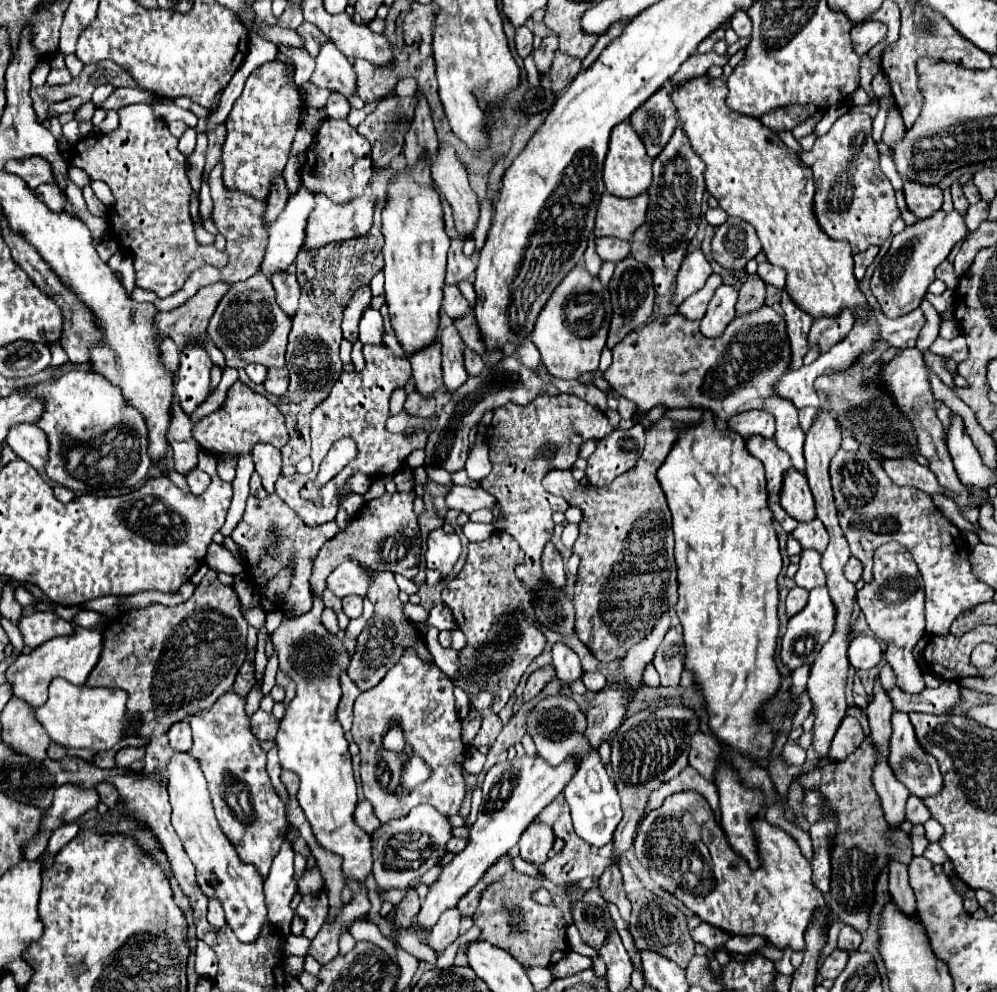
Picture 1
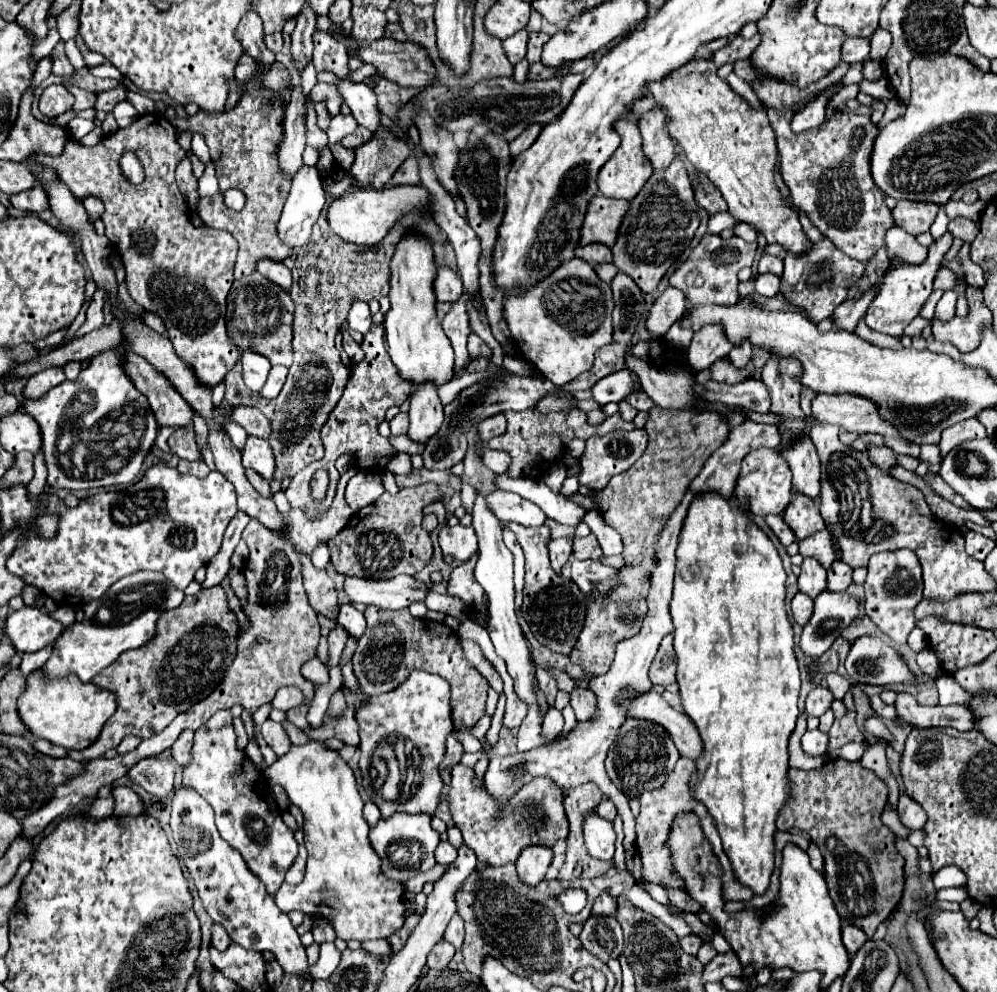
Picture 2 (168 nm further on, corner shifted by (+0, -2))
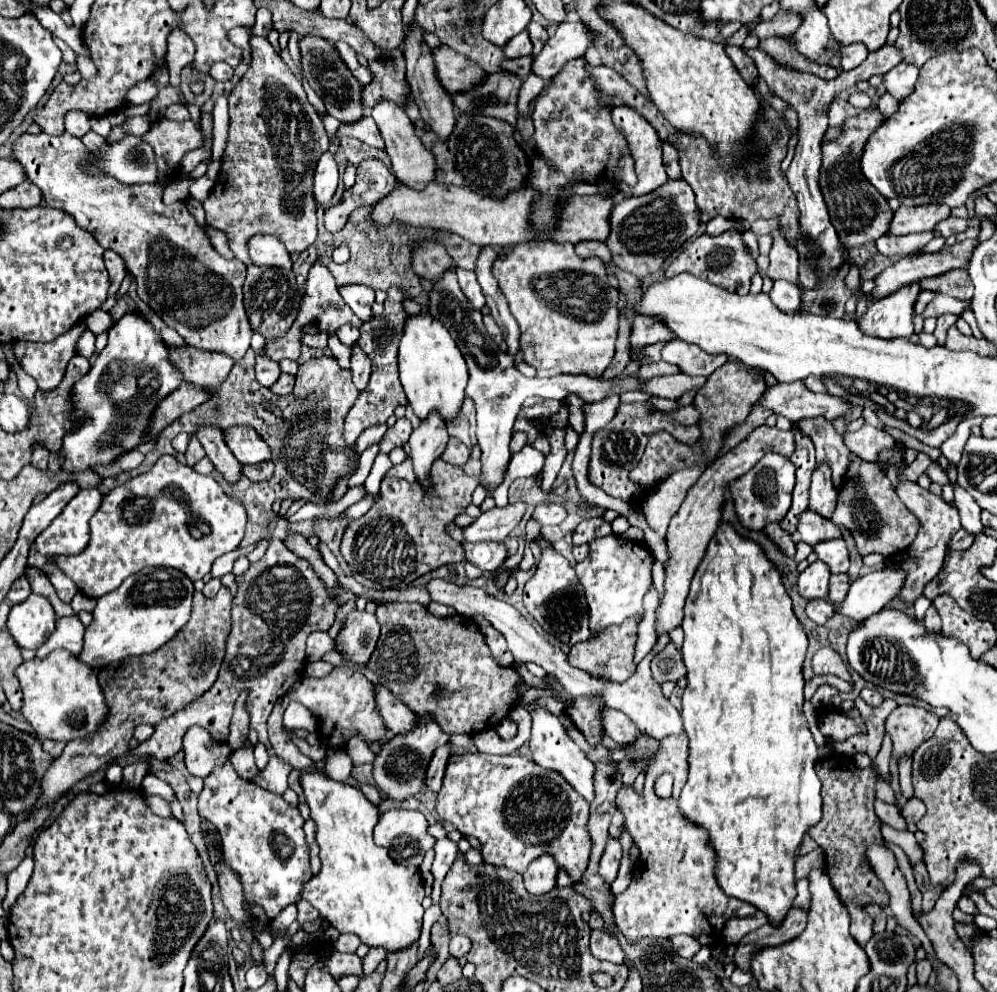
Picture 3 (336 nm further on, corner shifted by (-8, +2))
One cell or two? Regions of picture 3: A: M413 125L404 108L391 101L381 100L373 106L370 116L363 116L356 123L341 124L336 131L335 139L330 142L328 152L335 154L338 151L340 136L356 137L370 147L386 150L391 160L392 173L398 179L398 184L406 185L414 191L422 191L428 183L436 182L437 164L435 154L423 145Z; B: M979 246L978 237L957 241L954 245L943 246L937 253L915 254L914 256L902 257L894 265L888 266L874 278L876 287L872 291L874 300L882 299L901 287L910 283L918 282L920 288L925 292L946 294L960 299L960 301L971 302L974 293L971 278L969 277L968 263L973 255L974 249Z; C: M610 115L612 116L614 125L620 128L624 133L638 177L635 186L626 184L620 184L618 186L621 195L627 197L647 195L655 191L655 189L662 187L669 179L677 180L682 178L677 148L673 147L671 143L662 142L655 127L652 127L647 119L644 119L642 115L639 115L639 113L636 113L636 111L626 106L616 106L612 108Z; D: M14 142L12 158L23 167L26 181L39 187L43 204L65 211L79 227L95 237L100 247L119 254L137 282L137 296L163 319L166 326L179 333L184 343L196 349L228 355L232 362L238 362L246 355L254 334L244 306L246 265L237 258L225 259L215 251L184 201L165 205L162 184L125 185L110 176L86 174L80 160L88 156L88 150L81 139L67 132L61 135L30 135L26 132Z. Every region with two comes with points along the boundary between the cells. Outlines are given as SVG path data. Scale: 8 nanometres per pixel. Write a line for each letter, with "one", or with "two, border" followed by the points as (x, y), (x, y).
A: two, border (371, 114), (379, 132), (386, 149)
B: two, border (965, 269), (948, 270), (945, 273), (923, 277), (917, 281)
C: two, border (662, 142), (662, 162), (665, 172), (670, 178)
D: one

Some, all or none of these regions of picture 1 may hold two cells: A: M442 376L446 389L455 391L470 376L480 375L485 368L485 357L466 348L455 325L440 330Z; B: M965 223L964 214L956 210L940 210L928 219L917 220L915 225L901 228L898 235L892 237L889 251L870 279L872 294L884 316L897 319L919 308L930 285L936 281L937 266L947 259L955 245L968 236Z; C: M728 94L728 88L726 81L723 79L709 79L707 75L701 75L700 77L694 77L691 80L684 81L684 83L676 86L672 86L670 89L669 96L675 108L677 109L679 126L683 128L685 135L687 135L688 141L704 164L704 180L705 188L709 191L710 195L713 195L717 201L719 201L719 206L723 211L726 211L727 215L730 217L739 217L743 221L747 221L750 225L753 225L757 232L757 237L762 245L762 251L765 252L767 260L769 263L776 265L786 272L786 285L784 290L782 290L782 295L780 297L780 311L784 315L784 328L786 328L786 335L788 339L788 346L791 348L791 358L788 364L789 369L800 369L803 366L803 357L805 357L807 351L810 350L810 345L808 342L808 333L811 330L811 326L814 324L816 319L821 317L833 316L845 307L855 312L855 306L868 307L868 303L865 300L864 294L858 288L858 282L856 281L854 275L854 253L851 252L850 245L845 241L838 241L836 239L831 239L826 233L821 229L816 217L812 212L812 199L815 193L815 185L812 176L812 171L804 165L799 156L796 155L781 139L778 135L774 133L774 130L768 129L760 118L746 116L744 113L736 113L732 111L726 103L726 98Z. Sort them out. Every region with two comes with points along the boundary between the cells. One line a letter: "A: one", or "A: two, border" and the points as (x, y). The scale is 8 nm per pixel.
A: two, border (466, 348), (463, 351), (463, 364), (469, 376)
B: one
C: two, border (784, 290), (794, 302), (816, 318)

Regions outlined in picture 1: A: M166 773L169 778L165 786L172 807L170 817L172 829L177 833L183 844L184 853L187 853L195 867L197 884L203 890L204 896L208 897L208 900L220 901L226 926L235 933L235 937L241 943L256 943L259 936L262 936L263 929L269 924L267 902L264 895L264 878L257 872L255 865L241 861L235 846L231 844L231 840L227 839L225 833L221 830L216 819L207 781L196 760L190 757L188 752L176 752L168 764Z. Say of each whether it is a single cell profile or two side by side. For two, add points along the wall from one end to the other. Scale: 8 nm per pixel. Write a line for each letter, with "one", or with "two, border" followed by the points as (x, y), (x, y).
A: one

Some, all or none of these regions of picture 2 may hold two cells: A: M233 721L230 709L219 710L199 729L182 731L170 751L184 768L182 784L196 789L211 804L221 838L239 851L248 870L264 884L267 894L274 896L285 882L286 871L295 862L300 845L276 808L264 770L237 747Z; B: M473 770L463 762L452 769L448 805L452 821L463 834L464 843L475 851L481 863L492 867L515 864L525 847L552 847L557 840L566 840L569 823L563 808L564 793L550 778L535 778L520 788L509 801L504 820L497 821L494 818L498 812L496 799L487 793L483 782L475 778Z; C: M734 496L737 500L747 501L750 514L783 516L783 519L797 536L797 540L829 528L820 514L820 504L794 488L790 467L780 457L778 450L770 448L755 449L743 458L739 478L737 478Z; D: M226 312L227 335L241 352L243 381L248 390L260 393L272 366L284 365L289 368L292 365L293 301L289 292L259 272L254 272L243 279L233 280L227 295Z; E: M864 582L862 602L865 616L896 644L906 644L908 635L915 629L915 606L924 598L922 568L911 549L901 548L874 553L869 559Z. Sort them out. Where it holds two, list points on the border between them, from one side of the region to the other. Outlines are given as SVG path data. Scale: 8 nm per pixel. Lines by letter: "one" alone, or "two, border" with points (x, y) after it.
A: two, border (194, 730), (190, 759), (183, 767)
B: one
C: two, border (794, 488), (791, 491), (786, 507), (781, 513), (782, 515)
D: two, border (241, 353), (247, 349), (259, 352), (272, 365)
E: one

